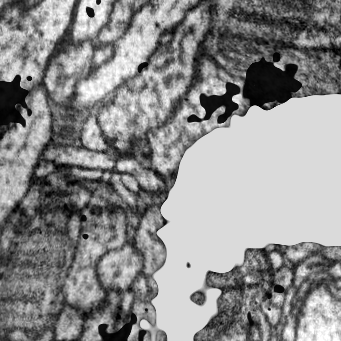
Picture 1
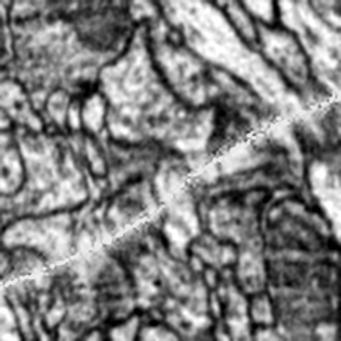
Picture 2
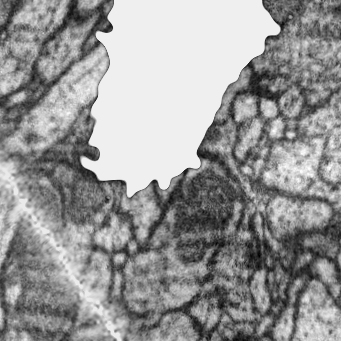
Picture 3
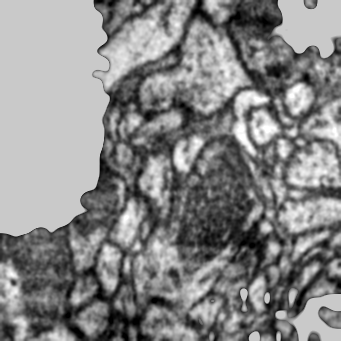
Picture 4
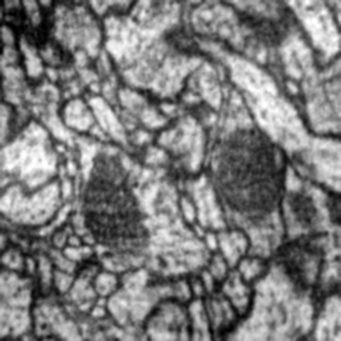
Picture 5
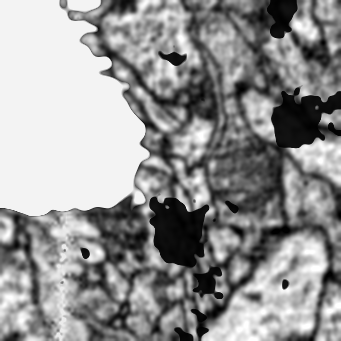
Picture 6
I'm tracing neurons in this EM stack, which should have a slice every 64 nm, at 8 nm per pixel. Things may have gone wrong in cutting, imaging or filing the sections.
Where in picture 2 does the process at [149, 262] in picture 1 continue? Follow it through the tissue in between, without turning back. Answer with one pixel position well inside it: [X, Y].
[181, 227]

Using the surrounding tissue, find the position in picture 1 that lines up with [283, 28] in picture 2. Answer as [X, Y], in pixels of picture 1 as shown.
[68, 32]

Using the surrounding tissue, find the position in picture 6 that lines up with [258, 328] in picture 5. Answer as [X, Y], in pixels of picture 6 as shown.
[249, 340]

